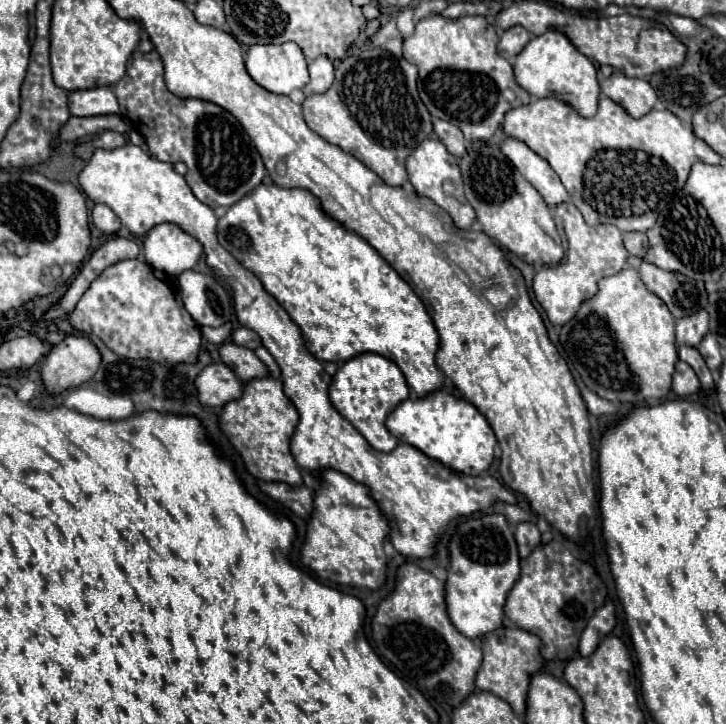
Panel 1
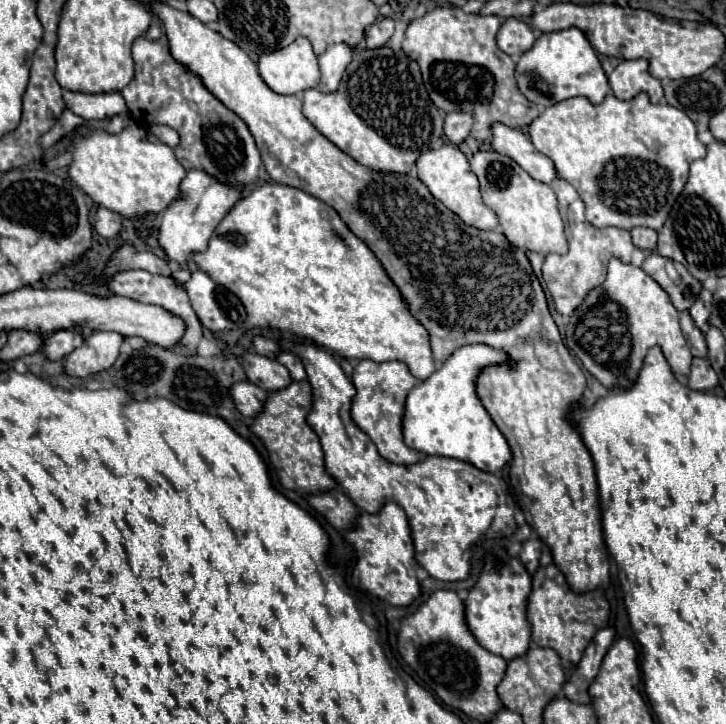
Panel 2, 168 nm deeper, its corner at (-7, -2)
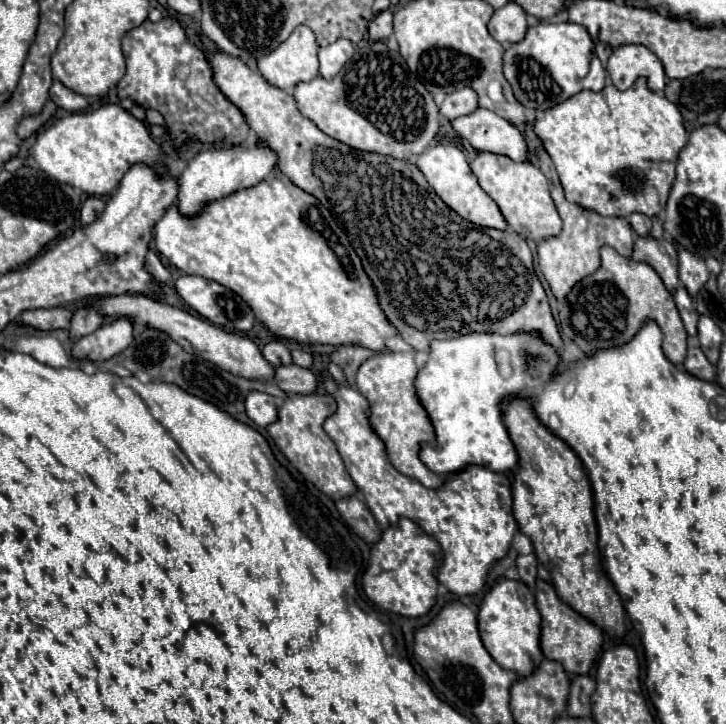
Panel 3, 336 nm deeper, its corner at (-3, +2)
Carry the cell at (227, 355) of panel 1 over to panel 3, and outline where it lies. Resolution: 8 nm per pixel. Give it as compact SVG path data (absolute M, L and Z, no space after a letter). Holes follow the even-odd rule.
M294 363L292 365L278 365L278 367L274 367L272 381L282 391L286 391L288 395L310 393L318 385L318 379L316 379L316 375L310 369L302 369L298 365L294 365Z

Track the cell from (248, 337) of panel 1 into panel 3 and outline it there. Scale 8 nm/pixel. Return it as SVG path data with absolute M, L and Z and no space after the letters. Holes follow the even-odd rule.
M270 341L262 347L262 355L268 363L272 365L290 365L292 363L292 357L290 357L290 351L286 349L286 345L282 345L280 341Z

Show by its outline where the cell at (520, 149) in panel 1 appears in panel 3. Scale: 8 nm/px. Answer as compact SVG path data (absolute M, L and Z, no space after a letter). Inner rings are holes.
M478 107L472 115L454 119L452 127L464 139L468 139L476 151L506 155L518 163L530 161L532 157L524 135L512 123L506 123L506 119L494 115L492 111Z

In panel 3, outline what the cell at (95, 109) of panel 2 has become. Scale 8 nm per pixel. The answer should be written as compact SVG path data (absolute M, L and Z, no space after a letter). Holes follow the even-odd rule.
M54 81L52 87L50 87L50 99L62 107L64 111L70 111L70 113L76 113L76 111L84 111L90 103L86 101L86 97L82 97L80 93L74 93L72 89L64 87L62 83Z

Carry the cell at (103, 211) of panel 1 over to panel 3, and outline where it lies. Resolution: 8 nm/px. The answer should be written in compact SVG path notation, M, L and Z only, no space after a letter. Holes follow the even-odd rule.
M88 197L86 203L84 203L82 209L80 209L80 221L82 221L82 225L94 223L96 217L104 211L104 207L106 207L106 205L104 205L102 199L98 199L98 197Z

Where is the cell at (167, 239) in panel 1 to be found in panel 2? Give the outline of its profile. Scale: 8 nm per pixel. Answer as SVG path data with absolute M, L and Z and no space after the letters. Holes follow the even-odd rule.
M188 171L180 183L180 197L162 213L158 227L158 241L168 259L184 265L192 253L206 251L210 235L226 217L226 213L234 207L234 203L242 197L242 191L242 187L218 183L218 179L206 175L206 171Z

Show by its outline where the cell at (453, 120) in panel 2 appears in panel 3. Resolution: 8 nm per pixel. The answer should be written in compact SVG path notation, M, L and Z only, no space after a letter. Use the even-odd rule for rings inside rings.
M468 87L462 89L462 91L456 91L456 93L450 93L444 97L444 101L440 103L440 113L448 119L448 121L454 121L462 115L470 115L476 111L478 103L476 103L476 95L474 91L470 91Z

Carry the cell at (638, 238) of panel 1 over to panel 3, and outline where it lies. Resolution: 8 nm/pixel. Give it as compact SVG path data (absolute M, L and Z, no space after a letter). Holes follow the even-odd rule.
M638 213L630 215L628 217L628 223L636 231L636 235L640 235L640 237L646 237L650 233L650 227L652 227L652 219L646 217L646 215L638 215Z

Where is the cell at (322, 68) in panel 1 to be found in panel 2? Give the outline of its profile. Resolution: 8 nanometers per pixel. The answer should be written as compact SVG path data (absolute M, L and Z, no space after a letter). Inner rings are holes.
M338 43L334 47L330 47L324 55L318 57L320 61L320 73L322 73L322 79L320 79L320 85L318 89L324 91L324 93L332 93L338 89L338 83L348 67L348 63L352 61L352 47L346 45L346 43Z

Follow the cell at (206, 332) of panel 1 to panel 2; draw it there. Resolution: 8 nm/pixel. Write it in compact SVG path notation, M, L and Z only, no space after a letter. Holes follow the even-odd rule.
M264 183L242 197L216 227L204 253L194 253L192 261L216 283L234 291L244 303L248 319L243 330L260 327L278 329L304 337L318 347L340 353L346 359L404 361L410 373L426 379L434 373L428 331L410 315L398 287L386 275L376 255L342 223L340 215L324 201L280 183Z

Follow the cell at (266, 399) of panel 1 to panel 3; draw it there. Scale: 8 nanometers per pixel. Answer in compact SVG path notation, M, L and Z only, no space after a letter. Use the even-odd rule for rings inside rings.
M316 389L314 393L308 393L308 395L302 395L302 393L288 395L278 407L278 419L270 423L266 431L274 439L280 453L290 461L292 467L296 467L302 473L306 481L310 481L324 495L338 501L352 495L356 491L356 485L346 473L342 457L336 451L336 445L322 429L324 419L332 415L334 409L336 409L336 401L324 389Z

